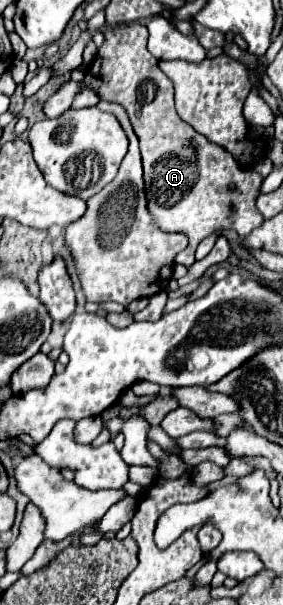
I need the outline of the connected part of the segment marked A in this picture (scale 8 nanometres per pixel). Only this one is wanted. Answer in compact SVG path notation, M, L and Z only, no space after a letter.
M137 22L106 28L104 44L98 48L84 84L96 90L102 100L126 108L140 140L148 210L164 232L184 232L190 238L188 248L176 258L178 264L190 266L196 261L196 246L206 236L222 230L236 230L238 236L246 236L264 222L256 208L262 176L238 168L230 152L208 142L176 114L174 86L148 52L148 36L147 27Z

